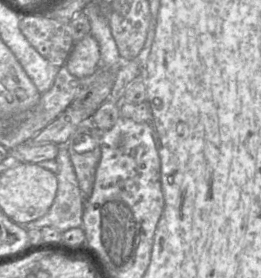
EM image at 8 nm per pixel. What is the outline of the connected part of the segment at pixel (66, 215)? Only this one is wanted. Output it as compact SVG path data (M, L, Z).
M58 146L59 152L55 158L58 165L56 173L58 188L55 199L44 216L25 224L19 224L27 230L50 226L65 232L68 229L82 226L85 200L66 146Z

